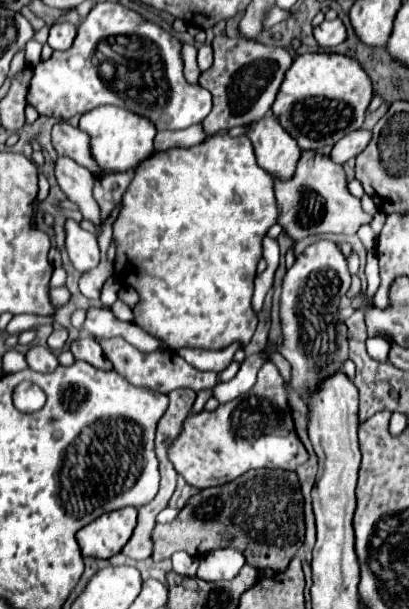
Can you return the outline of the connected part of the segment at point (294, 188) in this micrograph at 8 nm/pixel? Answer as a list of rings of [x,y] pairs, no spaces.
[[[303,151],[301,163],[297,165],[297,175],[289,183],[275,181],[275,195],[279,207],[279,225],[293,241],[323,233],[355,235],[361,225],[369,225],[373,219],[373,215],[367,215],[361,209],[359,199],[347,191],[343,167],[313,151]]]

